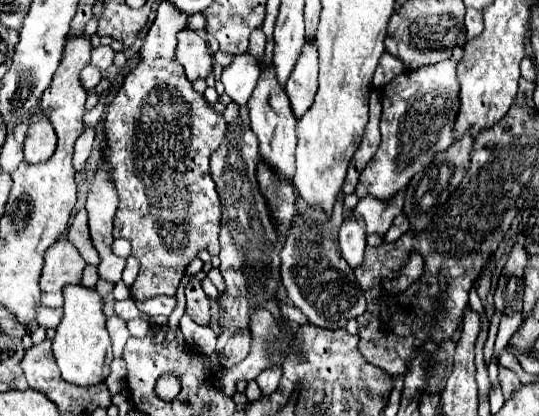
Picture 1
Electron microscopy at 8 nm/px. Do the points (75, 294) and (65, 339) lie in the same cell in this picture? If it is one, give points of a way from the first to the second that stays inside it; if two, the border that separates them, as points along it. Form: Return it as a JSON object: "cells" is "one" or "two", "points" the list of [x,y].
{"cells":"one","points":[[71,317]]}

